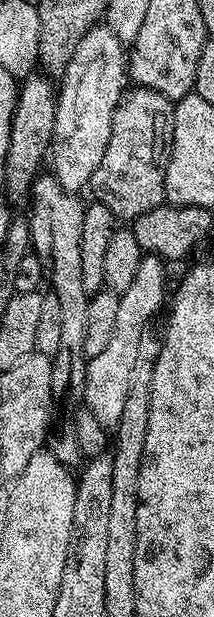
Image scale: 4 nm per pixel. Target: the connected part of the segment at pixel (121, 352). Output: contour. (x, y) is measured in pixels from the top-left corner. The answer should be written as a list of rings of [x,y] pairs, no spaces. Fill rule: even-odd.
[[[147,254],[145,257],[143,257],[143,259],[140,261],[140,269],[136,269],[136,277],[132,280],[132,286],[130,286],[127,291],[121,292],[121,294],[118,296],[118,300],[120,301],[120,310],[116,313],[116,329],[112,333],[112,341],[108,341],[108,346],[104,348],[104,353],[99,353],[97,357],[92,357],[86,364],[86,369],[84,372],[84,395],[86,391],[86,403],[84,403],[84,407],[85,410],[92,412],[96,417],[96,421],[100,421],[107,429],[114,429],[120,421],[120,417],[123,416],[124,401],[127,400],[128,389],[129,385],[131,384],[131,370],[135,366],[137,345],[140,343],[141,333],[143,330],[145,330],[147,324],[149,324],[151,320],[155,318],[153,315],[157,313],[158,306],[160,306],[162,302],[164,302],[163,304],[167,302],[168,291],[166,295],[166,271],[162,267],[165,267],[163,260],[159,259],[158,256]]]

